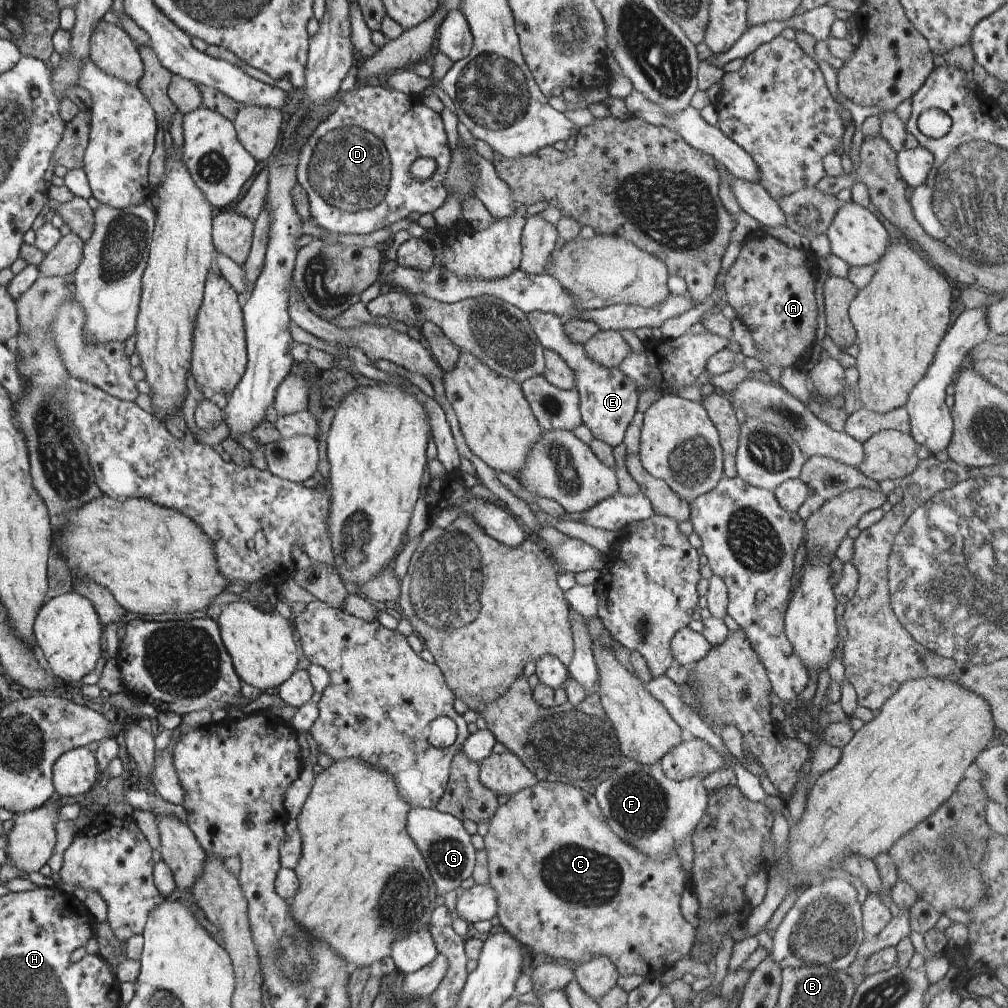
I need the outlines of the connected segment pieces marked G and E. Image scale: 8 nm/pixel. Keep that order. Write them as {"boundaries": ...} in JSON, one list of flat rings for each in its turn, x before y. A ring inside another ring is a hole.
{"boundaries":[[[416,807,409,810,406,826,408,834,424,856,438,893,456,891,466,878,473,875,476,850,470,839,471,834,460,819,438,809]],[[532,312,528,320,545,349,557,352,573,370,575,387,579,392,579,407,583,424,591,430,594,439,611,447,623,442,625,432,634,415,640,395,639,388,618,367,608,368,587,357,583,344,572,342,564,330,564,320,551,312]]]}

